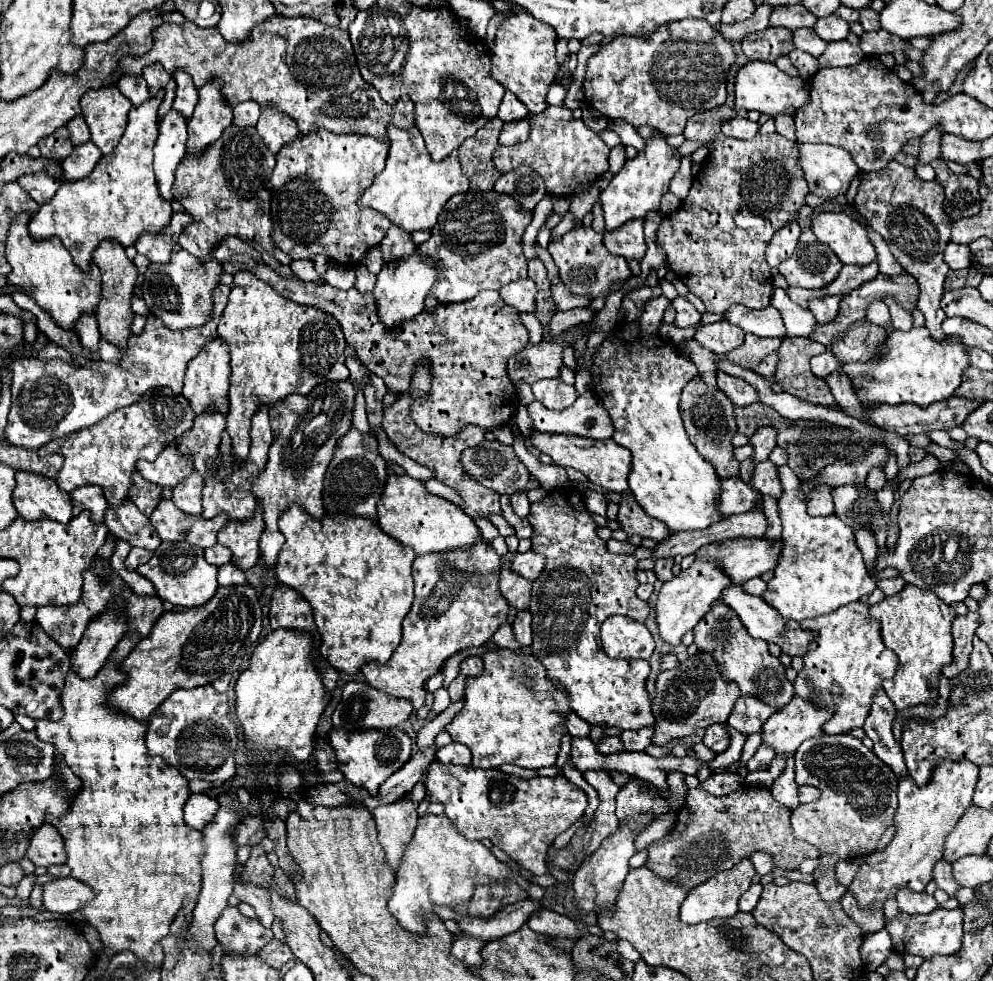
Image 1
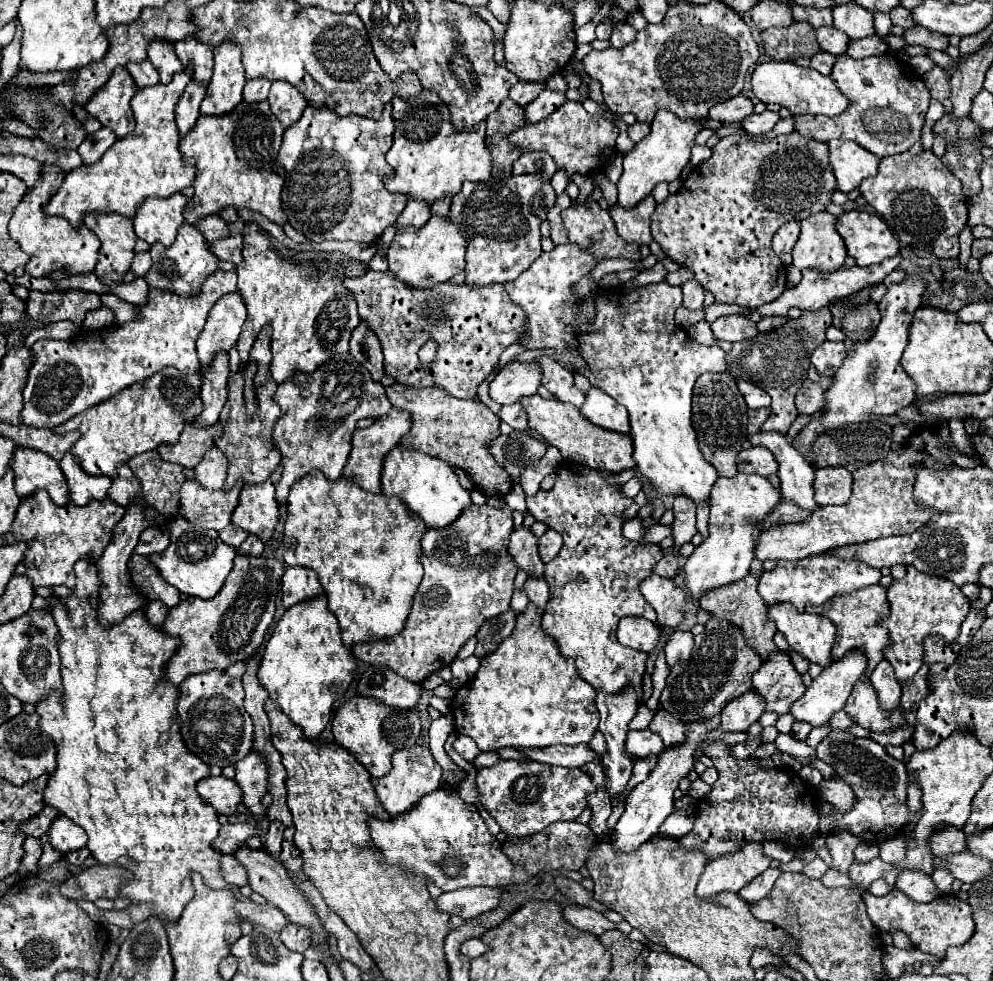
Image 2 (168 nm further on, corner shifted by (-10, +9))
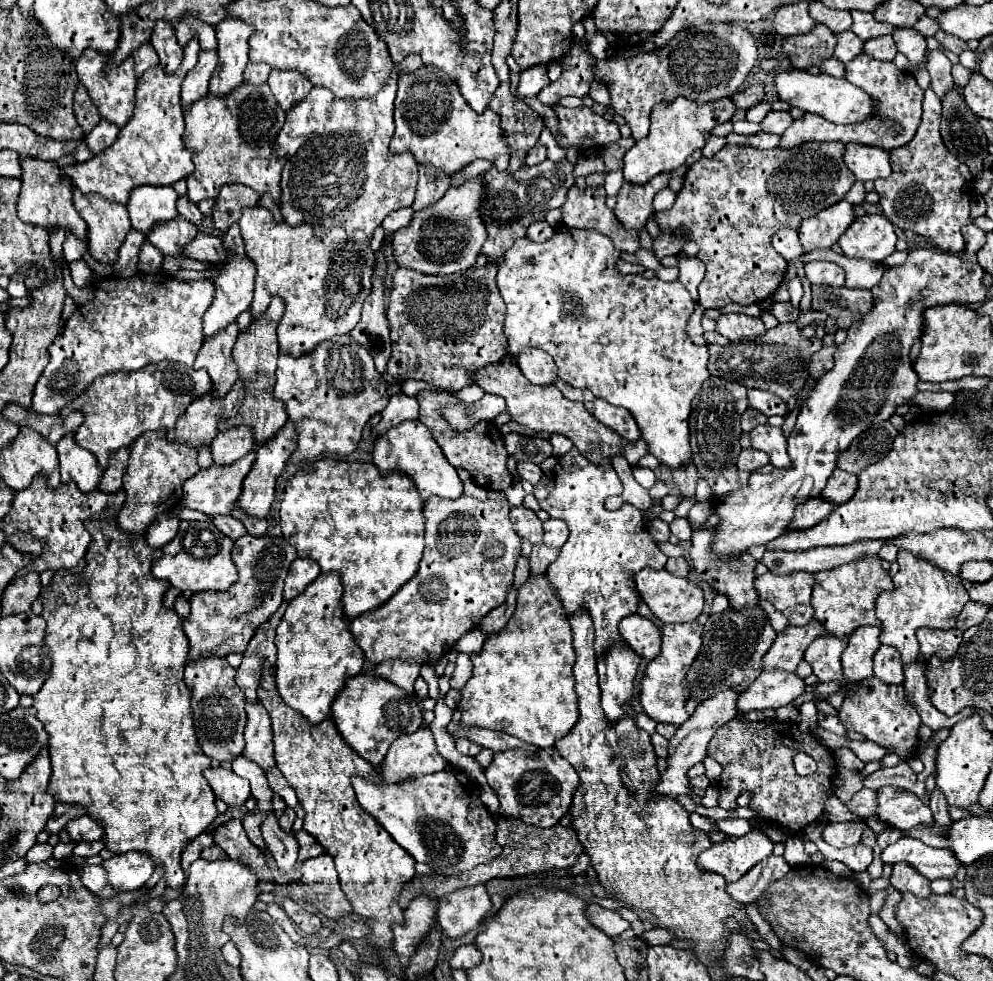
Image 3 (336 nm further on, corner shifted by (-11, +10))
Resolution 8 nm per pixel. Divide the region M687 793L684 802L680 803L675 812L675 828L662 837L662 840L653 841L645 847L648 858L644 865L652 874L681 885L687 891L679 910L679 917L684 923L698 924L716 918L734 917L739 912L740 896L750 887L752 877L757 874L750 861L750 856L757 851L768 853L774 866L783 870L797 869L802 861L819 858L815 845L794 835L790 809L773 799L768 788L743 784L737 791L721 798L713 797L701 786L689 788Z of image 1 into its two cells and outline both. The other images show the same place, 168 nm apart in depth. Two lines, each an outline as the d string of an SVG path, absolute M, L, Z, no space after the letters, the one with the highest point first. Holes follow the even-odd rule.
M744 785L737 791L729 793L726 797L716 798L706 792L701 786L689 788L684 802L680 803L675 828L662 840L653 841L645 847L648 858L644 867L652 874L665 881L681 885L690 892L694 887L714 877L714 875L734 868L742 859L750 858L753 853L763 851L771 856L775 867L780 869L797 869L802 861L810 858L819 858L819 851L815 845L798 839L791 826L791 811L785 805L772 798L771 791L764 787L750 787Z
M750 858L742 859L734 868L722 871L708 881L700 883L681 902L679 917L687 924L698 924L708 922L716 918L734 917L739 912L740 896L750 887L752 877L756 875L753 863Z

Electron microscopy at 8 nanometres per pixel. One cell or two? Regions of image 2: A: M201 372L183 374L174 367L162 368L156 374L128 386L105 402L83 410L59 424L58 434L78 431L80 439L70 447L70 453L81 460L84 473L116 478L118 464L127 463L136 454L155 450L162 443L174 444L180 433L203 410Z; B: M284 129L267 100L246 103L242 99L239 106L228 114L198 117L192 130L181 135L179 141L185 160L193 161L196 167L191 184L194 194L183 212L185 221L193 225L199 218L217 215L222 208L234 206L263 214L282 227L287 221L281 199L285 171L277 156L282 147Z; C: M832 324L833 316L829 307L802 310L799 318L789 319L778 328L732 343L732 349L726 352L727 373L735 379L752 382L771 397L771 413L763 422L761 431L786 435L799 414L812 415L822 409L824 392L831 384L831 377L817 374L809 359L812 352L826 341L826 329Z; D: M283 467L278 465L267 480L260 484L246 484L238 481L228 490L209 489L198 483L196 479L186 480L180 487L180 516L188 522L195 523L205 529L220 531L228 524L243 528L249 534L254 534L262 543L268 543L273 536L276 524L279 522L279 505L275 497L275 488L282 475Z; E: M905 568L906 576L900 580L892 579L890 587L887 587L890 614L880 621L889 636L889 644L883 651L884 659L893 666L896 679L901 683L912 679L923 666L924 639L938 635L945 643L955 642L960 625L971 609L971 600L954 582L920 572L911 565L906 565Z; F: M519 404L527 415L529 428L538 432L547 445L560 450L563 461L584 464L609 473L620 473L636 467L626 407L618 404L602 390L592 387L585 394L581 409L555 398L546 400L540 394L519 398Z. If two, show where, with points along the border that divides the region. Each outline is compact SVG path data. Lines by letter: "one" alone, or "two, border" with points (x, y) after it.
A: one
B: one
C: two, border (811, 365), (794, 397), (795, 410), (798, 414)
D: two, border (245, 485), (238, 494), (238, 501), (231, 514), (231, 523)
E: one
F: two, border (581, 409), (581, 413), (593, 423), (628, 435)

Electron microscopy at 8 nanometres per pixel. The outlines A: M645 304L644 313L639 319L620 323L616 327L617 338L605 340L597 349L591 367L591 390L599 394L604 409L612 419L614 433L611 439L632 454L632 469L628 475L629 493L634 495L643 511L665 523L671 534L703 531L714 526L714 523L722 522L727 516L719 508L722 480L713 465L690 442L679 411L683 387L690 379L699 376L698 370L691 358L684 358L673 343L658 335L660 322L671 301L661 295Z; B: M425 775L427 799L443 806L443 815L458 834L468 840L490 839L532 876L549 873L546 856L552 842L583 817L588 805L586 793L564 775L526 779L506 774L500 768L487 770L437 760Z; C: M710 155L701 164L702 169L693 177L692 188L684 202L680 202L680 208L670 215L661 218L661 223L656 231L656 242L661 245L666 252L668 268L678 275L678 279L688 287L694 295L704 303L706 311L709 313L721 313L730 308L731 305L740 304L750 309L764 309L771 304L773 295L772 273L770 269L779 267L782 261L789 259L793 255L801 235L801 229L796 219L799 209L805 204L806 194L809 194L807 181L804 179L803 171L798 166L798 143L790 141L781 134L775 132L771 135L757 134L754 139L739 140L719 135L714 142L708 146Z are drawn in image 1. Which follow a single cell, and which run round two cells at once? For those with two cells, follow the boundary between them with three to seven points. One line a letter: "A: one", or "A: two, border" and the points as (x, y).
A: one
B: one
C: two, border (795, 220), (791, 219), (782, 226), (767, 243), (764, 249), (764, 257), (770, 268)

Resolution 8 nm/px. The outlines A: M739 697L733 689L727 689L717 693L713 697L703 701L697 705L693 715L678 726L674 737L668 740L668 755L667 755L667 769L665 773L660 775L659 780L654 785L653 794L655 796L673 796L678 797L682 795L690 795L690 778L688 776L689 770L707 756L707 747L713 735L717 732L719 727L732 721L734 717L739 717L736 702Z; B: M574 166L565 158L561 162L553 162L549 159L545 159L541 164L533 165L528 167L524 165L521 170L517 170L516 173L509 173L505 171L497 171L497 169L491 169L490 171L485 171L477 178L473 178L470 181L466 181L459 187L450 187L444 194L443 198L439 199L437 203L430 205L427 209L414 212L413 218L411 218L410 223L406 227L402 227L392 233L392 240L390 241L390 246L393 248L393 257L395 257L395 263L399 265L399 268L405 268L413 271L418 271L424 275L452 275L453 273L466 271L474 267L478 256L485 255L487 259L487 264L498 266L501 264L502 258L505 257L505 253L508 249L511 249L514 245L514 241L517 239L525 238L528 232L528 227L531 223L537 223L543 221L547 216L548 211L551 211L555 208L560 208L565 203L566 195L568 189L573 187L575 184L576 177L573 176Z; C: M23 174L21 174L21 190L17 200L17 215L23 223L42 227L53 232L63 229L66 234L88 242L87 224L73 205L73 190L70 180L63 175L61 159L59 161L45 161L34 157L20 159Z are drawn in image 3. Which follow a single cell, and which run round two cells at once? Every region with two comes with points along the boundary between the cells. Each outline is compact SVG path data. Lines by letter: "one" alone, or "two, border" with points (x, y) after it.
A: one
B: two, border (480, 175), (484, 184), (479, 216), (486, 233), (479, 249), (480, 253)
C: one

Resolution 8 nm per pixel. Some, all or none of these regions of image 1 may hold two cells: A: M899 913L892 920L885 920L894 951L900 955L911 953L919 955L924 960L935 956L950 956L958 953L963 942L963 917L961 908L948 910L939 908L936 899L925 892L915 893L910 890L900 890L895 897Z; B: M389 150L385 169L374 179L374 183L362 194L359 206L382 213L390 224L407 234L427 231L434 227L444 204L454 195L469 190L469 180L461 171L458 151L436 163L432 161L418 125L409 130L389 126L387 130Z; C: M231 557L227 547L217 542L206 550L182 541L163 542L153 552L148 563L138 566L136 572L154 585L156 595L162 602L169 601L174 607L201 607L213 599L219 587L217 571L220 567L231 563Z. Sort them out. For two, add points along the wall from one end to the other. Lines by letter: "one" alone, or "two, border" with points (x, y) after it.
A: two, border (938, 908), (926, 914), (907, 915), (900, 912)
B: one
C: two, border (204, 550), (203, 558), (219, 567)

